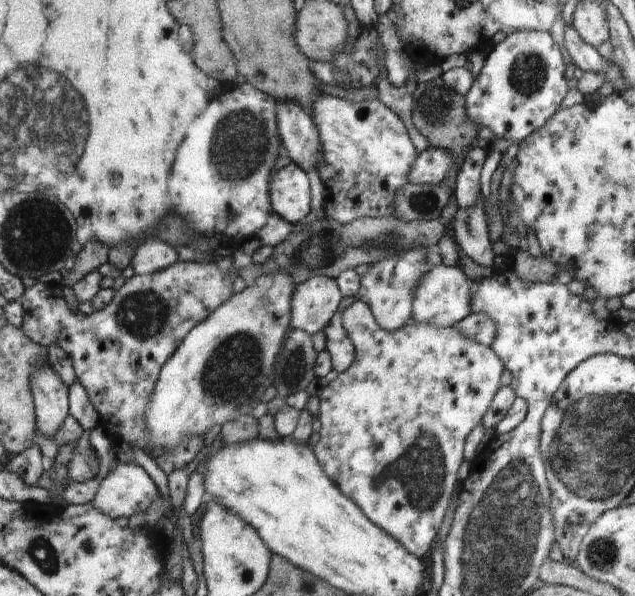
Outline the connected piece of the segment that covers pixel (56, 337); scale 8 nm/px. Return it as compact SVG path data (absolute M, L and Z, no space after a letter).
M216 260L214 262L175 262L174 264L168 263L167 268L164 270L159 270L158 272L153 272L147 275L134 275L127 279L125 284L120 288L114 290L114 296L111 301L103 306L103 309L92 312L89 315L85 315L79 310L69 310L64 299L57 297L57 295L51 295L51 289L49 285L44 283L37 283L33 287L24 288L23 295L18 299L19 303L23 306L23 311L25 315L23 316L23 323L20 327L26 332L26 336L42 346L49 346L55 344L56 346L61 346L67 356L70 357L72 365L74 366L74 373L78 377L79 383L85 388L87 395L89 396L89 401L93 404L95 411L100 415L101 422L108 431L108 435L111 438L117 438L121 443L130 444L133 448L141 448L146 451L153 459L155 463L163 470L163 473L169 475L175 469L183 469L188 465L190 461L195 459L195 456L204 447L203 436L197 436L191 434L186 440L182 441L182 444L177 444L174 448L170 450L164 450L163 448L154 448L150 439L148 438L148 429L146 427L146 405L151 399L152 393L154 392L154 387L156 386L157 378L159 377L161 368L165 365L165 362L175 353L178 345L183 341L183 338L197 325L201 323L211 312L219 307L224 301L227 301L233 294L231 293L232 280L227 272L221 272L217 268Z

